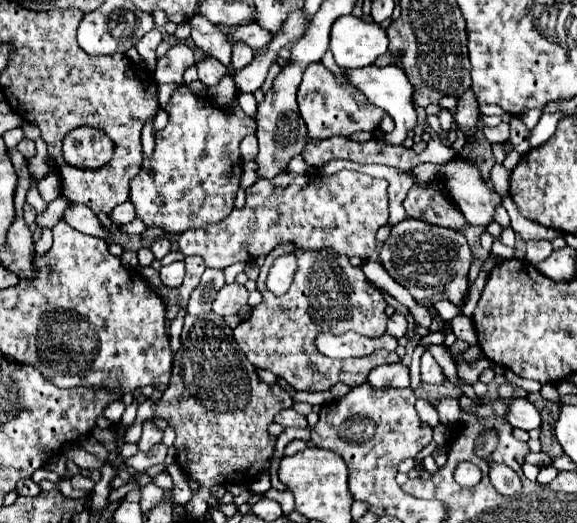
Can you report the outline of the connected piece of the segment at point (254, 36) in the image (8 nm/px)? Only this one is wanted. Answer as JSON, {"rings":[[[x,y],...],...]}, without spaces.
{"rings":[[[249,22],[249,24],[243,24],[243,26],[239,26],[239,28],[235,28],[233,30],[233,34],[229,34],[227,36],[229,38],[229,42],[233,44],[233,42],[245,42],[245,44],[249,44],[253,50],[259,50],[259,48],[265,48],[275,36],[269,32],[269,30],[265,30],[265,28],[261,28],[257,22]]]}

